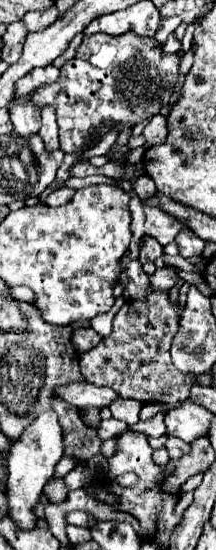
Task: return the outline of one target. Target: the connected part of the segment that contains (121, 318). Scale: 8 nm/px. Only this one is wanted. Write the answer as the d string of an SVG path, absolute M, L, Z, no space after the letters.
M151 293L143 299L127 301L113 319L113 333L79 359L83 377L95 385L115 389L119 397L141 403L157 401L175 405L177 399L187 399L187 375L177 371L169 357L171 339L179 323L179 311L179 301L173 303L169 293Z

